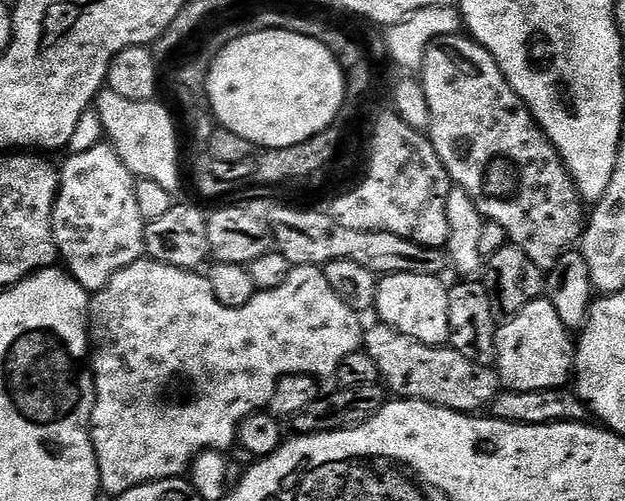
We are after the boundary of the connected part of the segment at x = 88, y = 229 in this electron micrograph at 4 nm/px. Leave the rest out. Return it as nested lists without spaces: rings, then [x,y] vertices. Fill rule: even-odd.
[[[102,144],[87,152],[69,154],[65,163],[60,163],[59,189],[53,209],[53,235],[60,261],[64,269],[79,285],[90,292],[102,290],[115,272],[123,272],[131,264],[142,261],[145,252],[145,217],[139,212],[135,200],[133,173],[119,160],[112,146]]]

